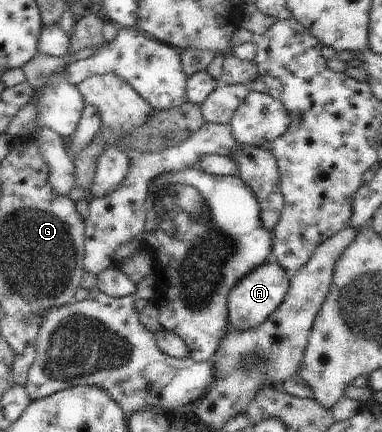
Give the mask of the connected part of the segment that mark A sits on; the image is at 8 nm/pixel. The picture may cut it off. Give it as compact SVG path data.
M277 262L264 263L242 277L228 296L227 309L230 328L236 331L246 331L262 325L262 321L266 321L266 318L270 317L270 314L274 313L278 305L284 301L291 277L292 273L280 267Z

